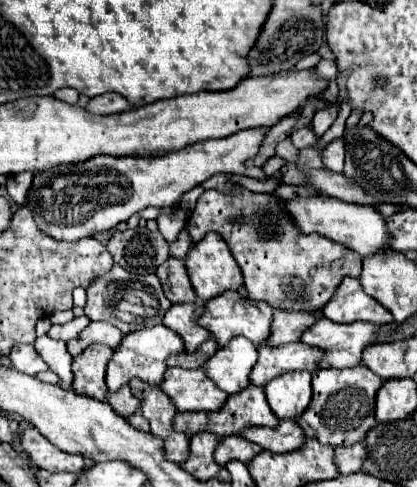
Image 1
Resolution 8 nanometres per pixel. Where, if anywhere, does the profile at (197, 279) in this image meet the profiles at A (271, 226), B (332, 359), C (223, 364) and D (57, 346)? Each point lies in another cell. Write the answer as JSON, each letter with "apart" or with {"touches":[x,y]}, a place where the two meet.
{"A":{"touches":[228,249]},"B":"apart","C":"apart","D":"apart"}

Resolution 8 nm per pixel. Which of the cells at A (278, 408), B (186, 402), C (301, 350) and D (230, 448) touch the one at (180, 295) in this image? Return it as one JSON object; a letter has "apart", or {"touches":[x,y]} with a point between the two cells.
{"A":"apart","B":"apart","C":"apart","D":"apart"}

